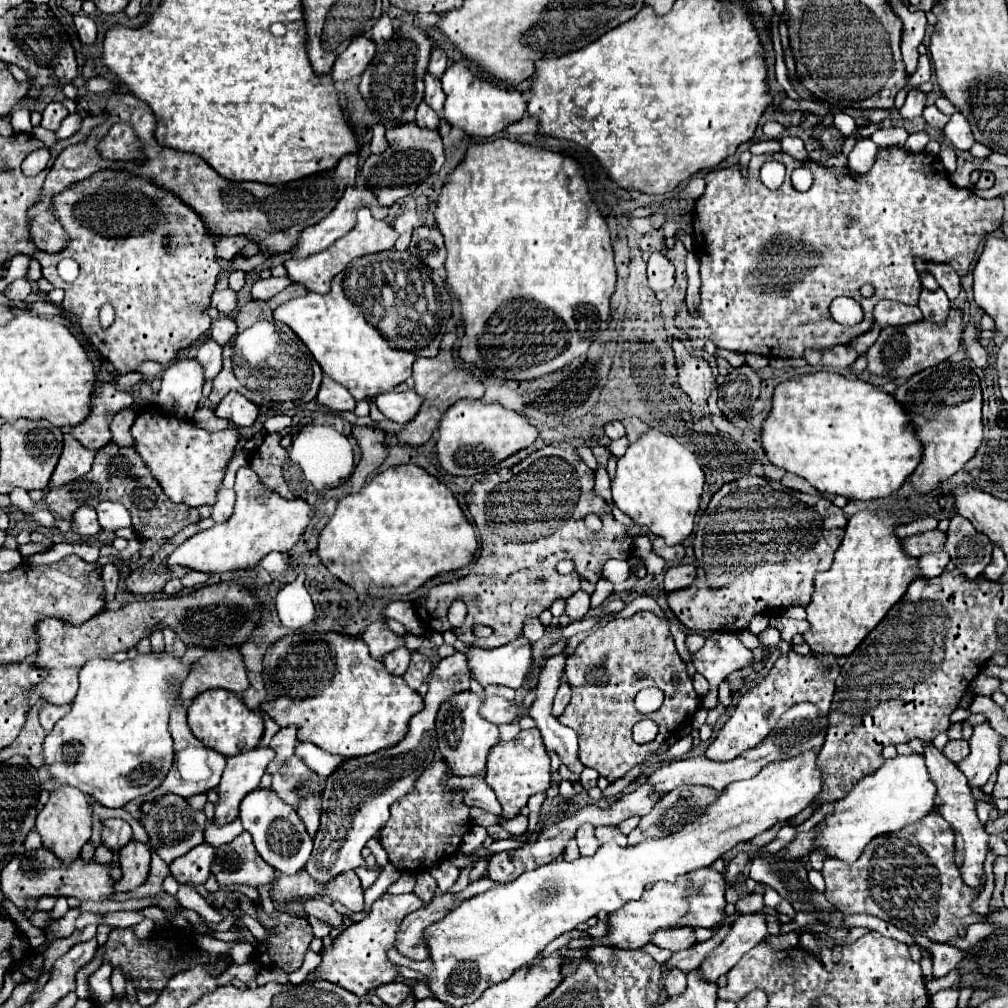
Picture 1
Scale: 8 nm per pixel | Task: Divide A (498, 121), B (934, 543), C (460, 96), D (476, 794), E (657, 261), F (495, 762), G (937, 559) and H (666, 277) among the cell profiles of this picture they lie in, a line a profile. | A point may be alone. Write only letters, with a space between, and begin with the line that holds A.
A C
B
D
E H
F
G

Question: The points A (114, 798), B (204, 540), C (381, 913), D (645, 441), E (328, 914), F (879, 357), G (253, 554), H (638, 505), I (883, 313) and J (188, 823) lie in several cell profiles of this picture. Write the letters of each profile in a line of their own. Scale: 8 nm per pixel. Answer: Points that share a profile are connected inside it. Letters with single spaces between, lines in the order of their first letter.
A
B G
C
D H
E
F
I
J

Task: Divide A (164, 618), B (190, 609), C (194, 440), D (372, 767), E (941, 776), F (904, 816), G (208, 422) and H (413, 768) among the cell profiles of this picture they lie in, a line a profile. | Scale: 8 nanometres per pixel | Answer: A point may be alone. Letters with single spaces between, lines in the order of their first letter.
A B
C
D H
E
F
G

